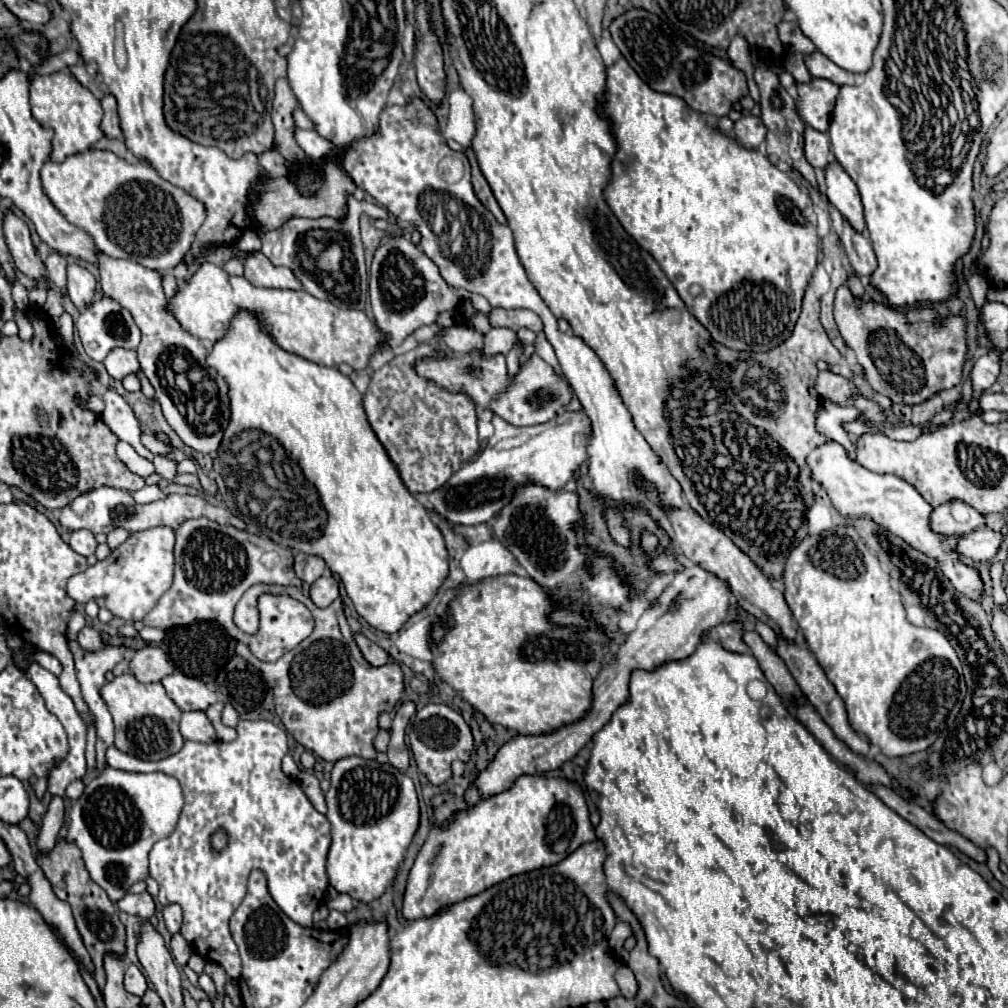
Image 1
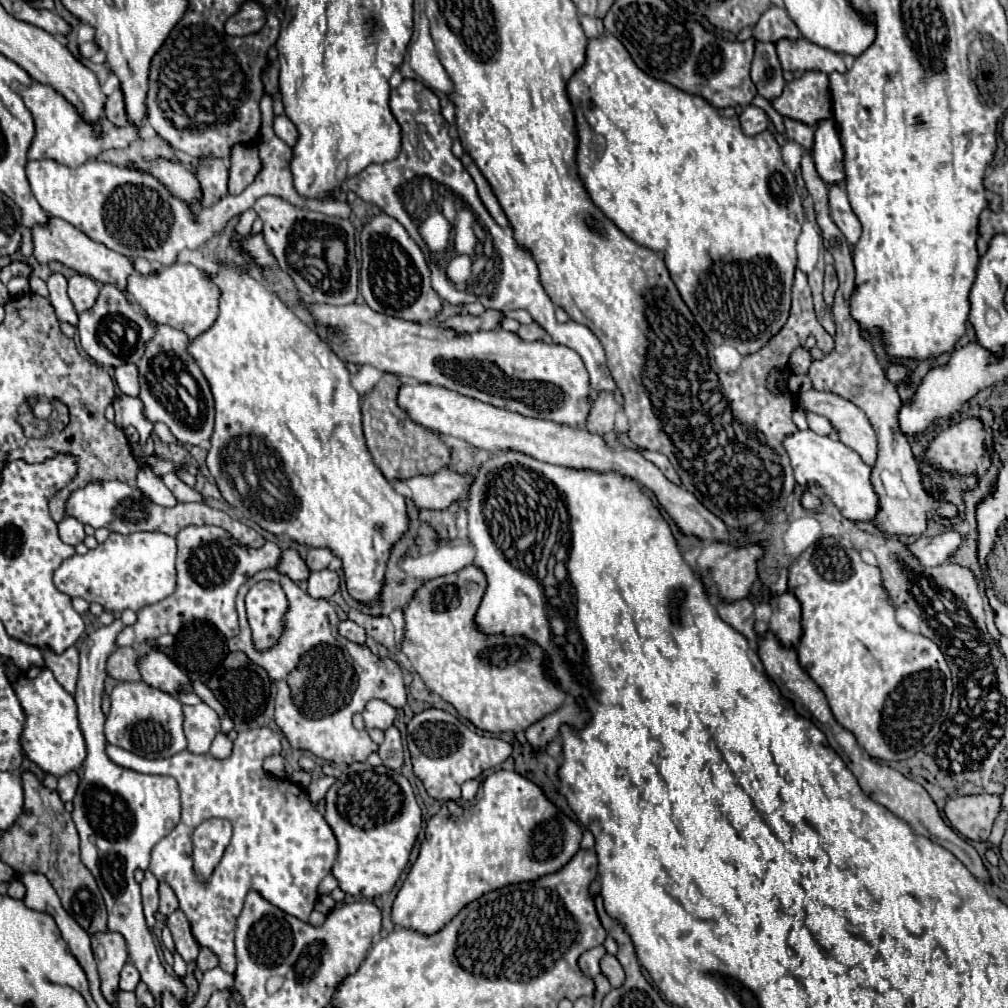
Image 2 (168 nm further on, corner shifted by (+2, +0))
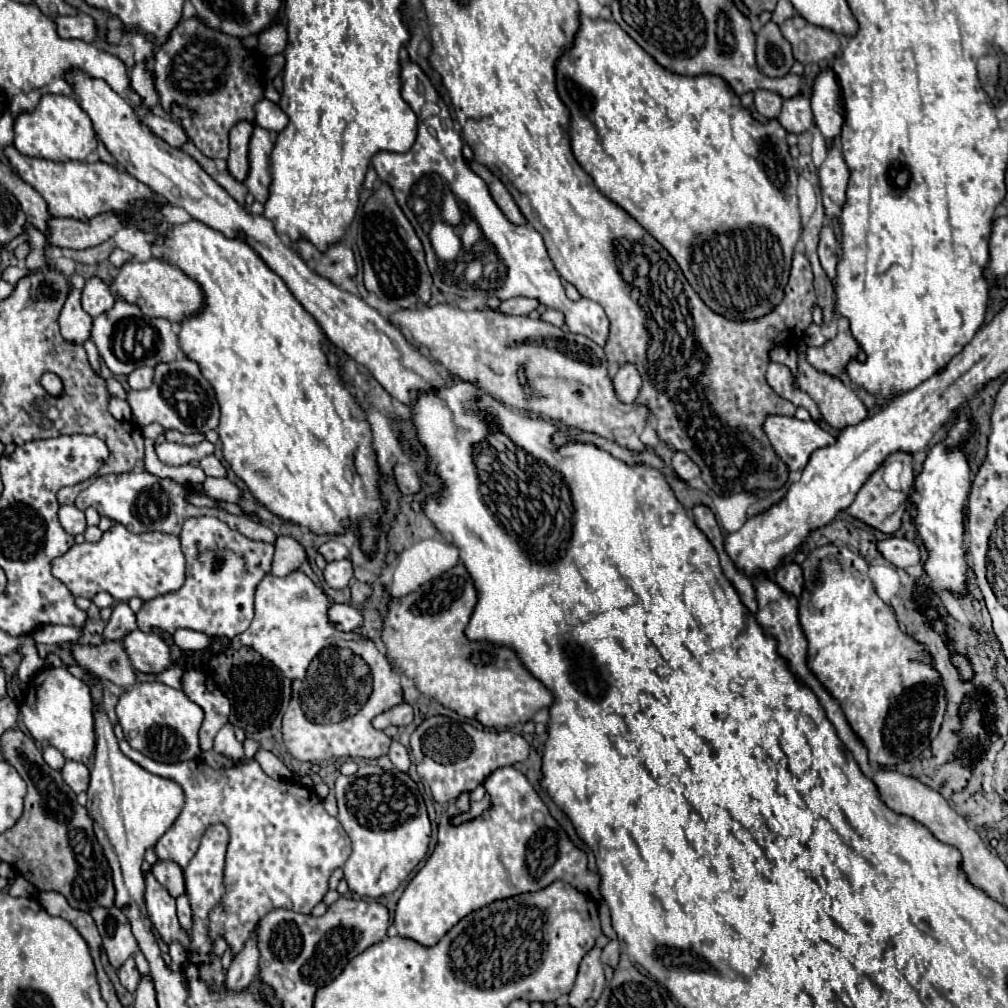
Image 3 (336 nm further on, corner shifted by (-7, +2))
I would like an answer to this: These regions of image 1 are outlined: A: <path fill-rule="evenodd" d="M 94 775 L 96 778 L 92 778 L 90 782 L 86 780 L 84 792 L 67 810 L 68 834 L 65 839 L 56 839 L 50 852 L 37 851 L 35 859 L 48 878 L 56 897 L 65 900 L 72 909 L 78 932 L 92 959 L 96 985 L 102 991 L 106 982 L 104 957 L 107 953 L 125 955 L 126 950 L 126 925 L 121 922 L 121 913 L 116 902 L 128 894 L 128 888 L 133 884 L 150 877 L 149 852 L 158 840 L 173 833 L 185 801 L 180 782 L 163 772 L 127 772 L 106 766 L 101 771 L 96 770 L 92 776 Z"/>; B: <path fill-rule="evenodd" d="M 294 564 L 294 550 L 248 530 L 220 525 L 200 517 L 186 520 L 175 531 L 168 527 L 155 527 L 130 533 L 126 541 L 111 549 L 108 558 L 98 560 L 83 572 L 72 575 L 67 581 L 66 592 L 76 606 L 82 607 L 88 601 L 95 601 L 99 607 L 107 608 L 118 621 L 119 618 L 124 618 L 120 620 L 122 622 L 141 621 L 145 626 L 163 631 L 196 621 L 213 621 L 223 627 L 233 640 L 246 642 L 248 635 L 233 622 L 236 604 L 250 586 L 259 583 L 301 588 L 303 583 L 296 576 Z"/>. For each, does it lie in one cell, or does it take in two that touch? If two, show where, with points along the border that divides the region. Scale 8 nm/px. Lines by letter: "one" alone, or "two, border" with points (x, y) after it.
A: two, border (64, 839), (72, 841), (77, 846), (85, 869), (115, 905)
B: two, border (175, 531), (172, 550), (174, 557), (172, 583), (143, 616), (141, 621)

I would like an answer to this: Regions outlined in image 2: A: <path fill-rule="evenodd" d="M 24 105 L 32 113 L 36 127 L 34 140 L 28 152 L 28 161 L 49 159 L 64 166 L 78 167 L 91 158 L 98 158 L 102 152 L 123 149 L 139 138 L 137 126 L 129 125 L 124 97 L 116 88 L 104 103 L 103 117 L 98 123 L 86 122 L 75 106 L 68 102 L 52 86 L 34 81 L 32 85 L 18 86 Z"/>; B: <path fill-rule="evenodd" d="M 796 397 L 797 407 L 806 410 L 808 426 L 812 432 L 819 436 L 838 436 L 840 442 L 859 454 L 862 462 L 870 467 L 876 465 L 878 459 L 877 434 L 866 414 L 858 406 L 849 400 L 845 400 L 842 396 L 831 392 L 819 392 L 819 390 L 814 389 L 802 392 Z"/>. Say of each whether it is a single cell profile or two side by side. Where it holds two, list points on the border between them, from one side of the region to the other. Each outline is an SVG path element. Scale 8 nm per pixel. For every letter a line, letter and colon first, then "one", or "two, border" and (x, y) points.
A: two, border (103, 116), (118, 126), (129, 125)
B: two, border (806, 413), (812, 412), (824, 416), (834, 428), (836, 435)

